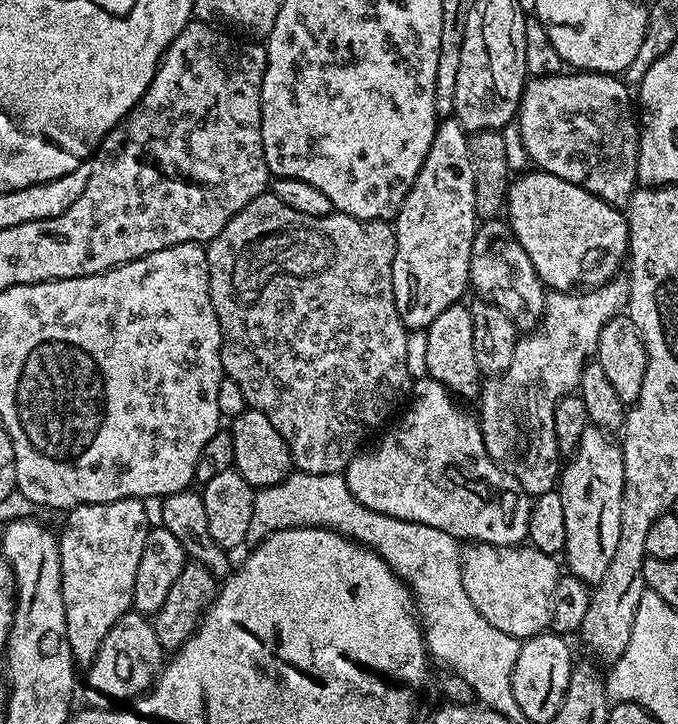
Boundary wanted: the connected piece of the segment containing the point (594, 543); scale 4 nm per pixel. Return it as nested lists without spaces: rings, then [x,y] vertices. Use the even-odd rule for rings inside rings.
[[[590,426],[582,434],[582,438],[578,442],[576,451],[567,457],[568,465],[565,466],[564,472],[558,476],[558,491],[562,498],[562,514],[566,514],[566,542],[562,553],[563,559],[568,559],[567,571],[573,576],[577,576],[580,581],[589,586],[595,586],[600,583],[600,579],[606,574],[606,570],[610,570],[610,558],[614,558],[614,550],[618,550],[618,538],[622,530],[622,494],[624,493],[624,454],[619,443],[611,444],[607,440],[605,433],[601,429]]]

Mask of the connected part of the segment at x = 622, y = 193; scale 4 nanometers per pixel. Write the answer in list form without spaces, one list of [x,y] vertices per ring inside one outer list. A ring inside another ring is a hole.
[[[572,70],[567,74],[558,76],[534,76],[531,77],[524,85],[524,92],[520,96],[520,110],[518,113],[518,125],[520,124],[520,140],[524,143],[524,152],[533,160],[535,167],[542,172],[549,172],[566,182],[574,182],[574,186],[582,186],[590,194],[602,198],[610,206],[621,210],[627,209],[630,198],[635,194],[638,187],[636,178],[636,163],[640,153],[640,130],[641,125],[638,123],[638,116],[632,113],[632,104],[634,108],[634,96],[628,93],[626,85],[612,74],[603,72],[586,72],[583,70]]]

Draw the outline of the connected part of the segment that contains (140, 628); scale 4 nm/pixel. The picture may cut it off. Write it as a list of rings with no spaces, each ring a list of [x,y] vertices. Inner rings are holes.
[[[127,612],[118,618],[118,622],[114,622],[114,626],[110,626],[110,634],[102,638],[98,654],[94,654],[91,664],[87,665],[88,688],[94,695],[101,696],[104,702],[131,702],[156,683],[165,660],[166,649],[158,642],[152,620],[142,612]]]

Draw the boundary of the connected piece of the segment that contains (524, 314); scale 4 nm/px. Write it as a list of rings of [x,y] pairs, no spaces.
[[[503,219],[486,220],[477,227],[476,237],[470,250],[468,278],[474,292],[476,288],[477,293],[475,295],[479,299],[487,300],[503,310],[515,322],[517,329],[531,330],[539,324],[540,315],[544,312],[545,286],[538,278],[530,258],[526,258],[526,250],[522,250],[522,246],[518,243],[516,237],[512,235],[512,228]]]

